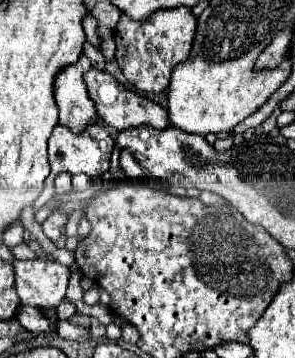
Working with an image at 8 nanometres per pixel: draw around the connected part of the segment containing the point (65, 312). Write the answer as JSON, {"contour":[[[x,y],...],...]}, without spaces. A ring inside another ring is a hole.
{"contour":[[[66,298],[60,302],[60,306],[56,308],[56,316],[58,316],[58,320],[70,320],[72,316],[76,314],[76,308],[72,306],[72,302],[68,302]]]}

